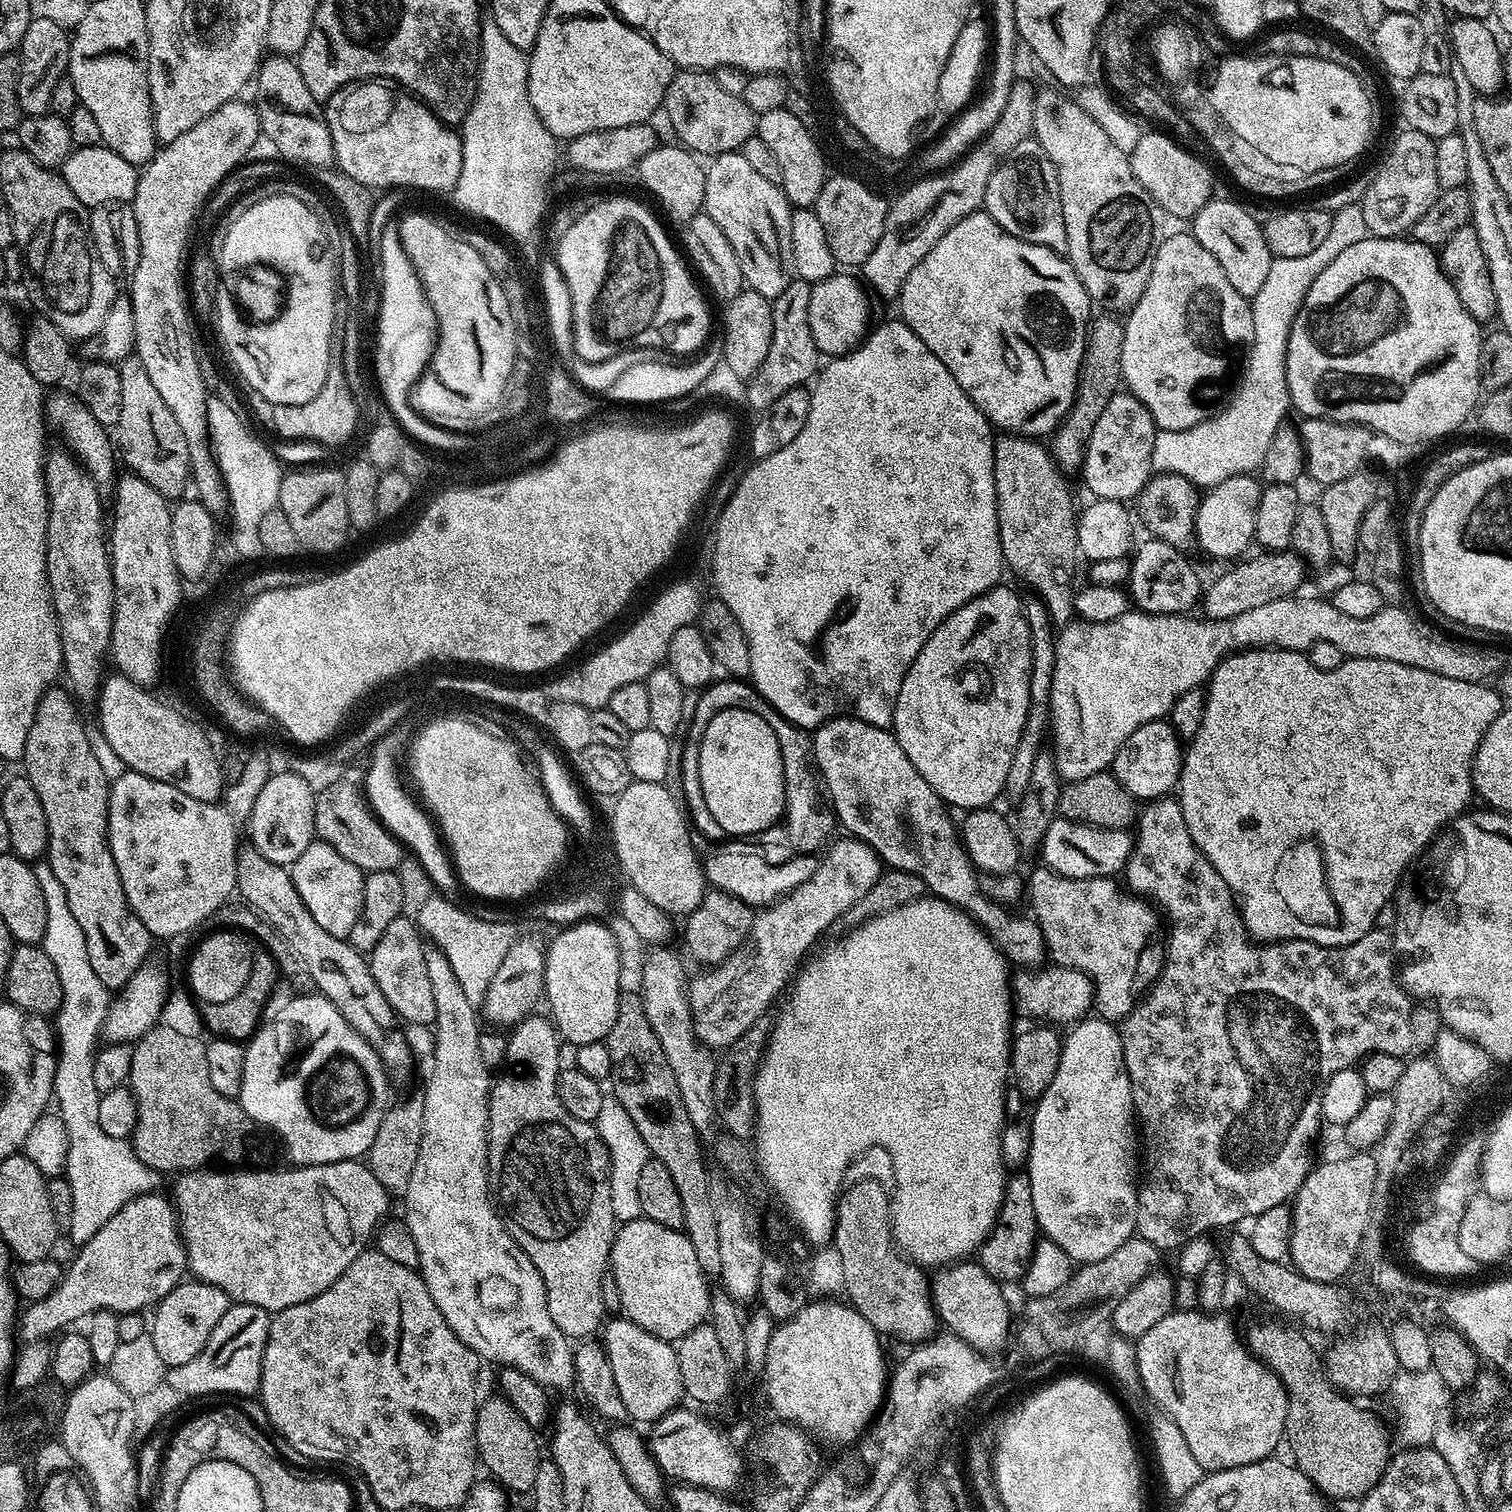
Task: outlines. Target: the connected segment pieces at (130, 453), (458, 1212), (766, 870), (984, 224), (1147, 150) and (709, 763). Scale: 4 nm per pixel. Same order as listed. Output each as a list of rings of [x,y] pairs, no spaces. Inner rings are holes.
[[[136,355],[119,361],[120,377],[122,378],[122,414],[118,414],[118,422],[114,436],[120,439],[118,452],[124,455],[131,471],[140,476],[158,494],[165,498],[179,497],[185,487],[190,484],[190,469],[188,467],[188,447],[186,438],[182,438],[182,430],[178,430],[178,422],[174,422],[174,414],[166,407],[166,402],[158,395],[158,389],[146,375],[146,366]]]
[[[433,944],[425,945],[421,952],[434,999],[435,1018],[432,1026],[435,1034],[435,1050],[430,1057],[430,1072],[423,1095],[422,1141],[418,1159],[414,1162],[410,1182],[402,1194],[404,1213],[402,1219],[418,1246],[420,1277],[424,1280],[434,1306],[446,1318],[450,1330],[458,1334],[481,1361],[493,1360],[496,1366],[517,1368],[522,1374],[530,1374],[534,1382],[549,1390],[572,1388],[576,1383],[576,1371],[569,1337],[554,1326],[550,1310],[546,1306],[546,1286],[542,1274],[530,1262],[530,1258],[514,1242],[506,1230],[503,1219],[494,1207],[488,1186],[488,1124],[489,1100],[492,1076],[482,1062],[478,1038],[481,1027],[477,1007],[468,1002],[460,982],[443,953]]]
[[[756,850],[750,852],[720,852],[709,860],[703,861],[705,881],[715,891],[728,892],[734,898],[751,904],[753,909],[760,910],[769,904],[774,904],[788,895],[814,874],[818,860],[812,854],[792,854],[781,864],[767,864]]]
[[[983,210],[971,212],[966,218],[962,218],[962,222],[958,222],[953,228],[946,230],[946,234],[942,234],[942,238],[938,238],[934,250],[930,250],[930,254],[926,254],[926,258],[922,258],[922,262],[918,262],[918,266],[914,266],[914,270],[910,270],[910,278],[906,278],[906,282],[898,293],[899,300],[901,312],[899,315],[904,323],[910,326],[910,330],[914,330],[914,334],[918,334],[918,338],[922,338],[922,342],[926,342],[926,346],[930,346],[930,350],[934,350],[934,354],[938,354],[938,362],[942,362],[942,366],[946,366],[946,370],[950,370],[950,374],[954,374],[958,386],[962,386],[962,390],[966,390],[966,394],[972,399],[974,406],[978,406],[978,410],[989,424],[997,429],[1004,428],[1000,430],[1008,434],[1033,438],[1047,437],[1059,428],[1060,421],[1064,419],[1070,406],[1076,400],[1078,370],[1084,357],[1084,341],[1088,339],[1090,323],[1090,315],[1088,316],[1090,301],[1086,290],[1082,286],[1078,274],[1072,268],[1072,263],[1061,253],[1012,236],[1004,231],[1002,226],[998,226],[998,222],[994,222],[994,218]]]
[[[1148,130],[1141,135],[1130,155],[1132,173],[1140,185],[1154,198],[1156,205],[1169,217],[1177,216],[1184,222],[1192,217],[1213,199],[1212,172],[1196,157],[1195,151],[1183,148],[1171,136],[1160,130]]]
[[[741,708],[714,714],[702,734],[698,771],[705,813],[726,835],[749,838],[780,823],[784,814],[782,750],[774,730],[758,714]]]

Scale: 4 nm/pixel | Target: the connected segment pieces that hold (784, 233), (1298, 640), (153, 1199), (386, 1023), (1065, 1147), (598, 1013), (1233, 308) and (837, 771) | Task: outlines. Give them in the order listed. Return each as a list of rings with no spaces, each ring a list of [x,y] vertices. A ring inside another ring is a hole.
[[[738,150],[715,157],[707,165],[704,177],[706,194],[702,211],[714,218],[714,223],[726,233],[730,246],[734,246],[745,285],[767,300],[775,300],[794,279],[790,246],[792,205],[788,203],[779,184],[757,174]]]
[[[1300,595],[1283,596],[1274,602],[1266,602],[1266,606],[1254,606],[1254,610],[1246,610],[1246,614],[1238,614],[1233,620],[1195,620],[1192,614],[1163,616],[1129,610],[1110,622],[1086,622],[1076,618],[1063,625],[1055,637],[1054,678],[1048,702],[1050,751],[1056,760],[1059,779],[1064,782],[1081,780],[1105,771],[1118,754],[1122,742],[1126,742],[1138,726],[1165,719],[1174,702],[1178,702],[1186,690],[1200,688],[1225,656],[1246,648],[1285,648],[1307,653],[1314,642],[1334,642],[1346,658],[1402,662],[1402,666],[1414,666],[1418,670],[1430,670],[1430,674],[1442,674],[1442,678],[1458,678],[1458,682],[1475,684],[1499,676],[1506,667],[1506,660],[1498,649],[1451,640],[1446,633],[1411,616],[1404,606],[1384,606],[1370,614],[1370,618],[1350,618],[1335,608],[1331,599],[1315,600],[1312,596]]]
[[[159,1191],[145,1192],[142,1196],[135,1196],[94,1238],[79,1245],[76,1257],[69,1268],[63,1269],[60,1281],[56,1283],[48,1296],[41,1300],[33,1300],[23,1309],[18,1320],[18,1336],[21,1341],[47,1341],[48,1336],[55,1337],[61,1330],[67,1329],[75,1320],[83,1321],[94,1312],[144,1312],[160,1303],[170,1290],[174,1290],[185,1279],[188,1266],[188,1255],[184,1249],[184,1242],[180,1238],[180,1230],[176,1219],[175,1207],[167,1195],[159,1196]]]
[[[241,847],[236,853],[236,892],[244,895],[242,900],[247,907],[255,908],[264,919],[270,921],[284,935],[286,942],[290,942],[290,946],[294,946],[294,954],[298,954],[298,958],[302,958],[306,970],[310,970],[310,978],[315,991],[319,995],[325,996],[330,1002],[334,1002],[334,1006],[340,1011],[342,1018],[346,1018],[346,1022],[350,1022],[352,1029],[358,1034],[362,1034],[362,1038],[366,1038],[369,1046],[380,1056],[380,1061],[384,1064],[384,1071],[390,1074],[391,1079],[393,1081],[406,1079],[412,1072],[414,1057],[403,1031],[395,1032],[392,1029],[395,1024],[398,1024],[398,1018],[393,1012],[390,1002],[386,1002],[382,990],[378,990],[378,982],[374,982],[371,963],[366,959],[365,953],[349,944],[347,939],[322,930],[322,926],[318,926],[318,922],[314,922],[314,917],[311,916],[310,910],[306,910],[302,898],[298,898],[298,890],[292,881],[291,871],[283,864],[275,864],[262,858],[262,854],[258,854],[258,850],[254,847]]]
[[[1085,1018],[1069,1032],[1072,1033],[1062,1040],[1057,1073],[1034,1104],[1026,1175],[1037,1229],[1047,1239],[1058,1242],[1069,1258],[1081,1265],[1114,1254],[1136,1232],[1138,1128],[1134,1123],[1132,1087],[1124,1065],[1120,1028],[1110,1020]]]
[[[593,918],[561,927],[552,941],[547,941],[544,953],[544,994],[550,1019],[557,1033],[572,1046],[607,1041],[610,1030],[620,1013],[620,952],[616,949],[616,936],[604,924]]]
[[[1188,230],[1176,232],[1173,236],[1165,235],[1161,239],[1154,258],[1154,266],[1150,270],[1150,278],[1146,282],[1146,290],[1142,290],[1142,298],[1138,298],[1136,305],[1127,313],[1123,325],[1122,370],[1120,371],[1123,387],[1136,396],[1138,402],[1142,402],[1142,406],[1146,406],[1150,418],[1159,430],[1190,430],[1190,426],[1198,426],[1203,420],[1213,415],[1229,399],[1230,393],[1235,389],[1246,359],[1246,349],[1254,338],[1251,303],[1242,294],[1238,294],[1234,286],[1230,286],[1230,278],[1222,274],[1222,266],[1218,266],[1214,254],[1210,254],[1210,250],[1205,250],[1202,242],[1193,238],[1191,231]]]
[[[841,714],[815,729],[811,742],[827,799],[845,833],[869,844],[889,869],[919,874],[931,895],[967,912],[1017,969],[1035,970],[1045,963],[1048,947],[1035,919],[1015,916],[984,894],[957,825],[948,817],[949,809],[914,770],[895,732]]]

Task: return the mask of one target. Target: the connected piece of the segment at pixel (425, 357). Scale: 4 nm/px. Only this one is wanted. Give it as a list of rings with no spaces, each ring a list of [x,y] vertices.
[[[395,221],[388,223],[380,232],[378,244],[382,285],[380,312],[384,315],[384,336],[381,336],[380,358],[374,363],[376,376],[380,379],[380,396],[383,403],[396,400],[396,404],[405,404],[412,395],[416,381],[424,375],[428,361],[436,350],[438,329],[432,304],[427,300],[413,262],[405,254],[400,230]]]

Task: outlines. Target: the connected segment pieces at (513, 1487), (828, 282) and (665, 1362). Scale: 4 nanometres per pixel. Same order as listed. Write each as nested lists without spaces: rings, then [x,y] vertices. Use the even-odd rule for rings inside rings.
[[[501,1396],[483,1401],[477,1407],[475,1438],[479,1461],[490,1470],[491,1477],[511,1493],[531,1493],[542,1459],[536,1436],[535,1429]]]
[[[833,274],[830,278],[812,285],[810,294],[810,334],[814,334],[814,342],[820,353],[828,358],[845,356],[846,353],[854,351],[859,344],[864,343],[870,331],[869,293],[865,285],[855,275],[840,275]]]
[[[609,1319],[603,1325],[602,1343],[610,1358],[610,1367],[614,1369],[614,1383],[618,1386],[618,1394],[622,1394],[622,1406],[626,1406],[633,1421],[641,1420],[648,1426],[677,1407],[684,1396],[676,1349],[669,1341],[650,1334],[633,1320],[619,1319]]]

